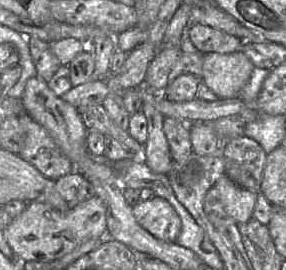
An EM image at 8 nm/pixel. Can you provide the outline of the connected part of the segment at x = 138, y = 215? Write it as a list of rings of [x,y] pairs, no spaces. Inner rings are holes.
[[[155,196],[132,207],[136,221],[155,238],[176,243],[182,223],[173,206],[164,198]]]

